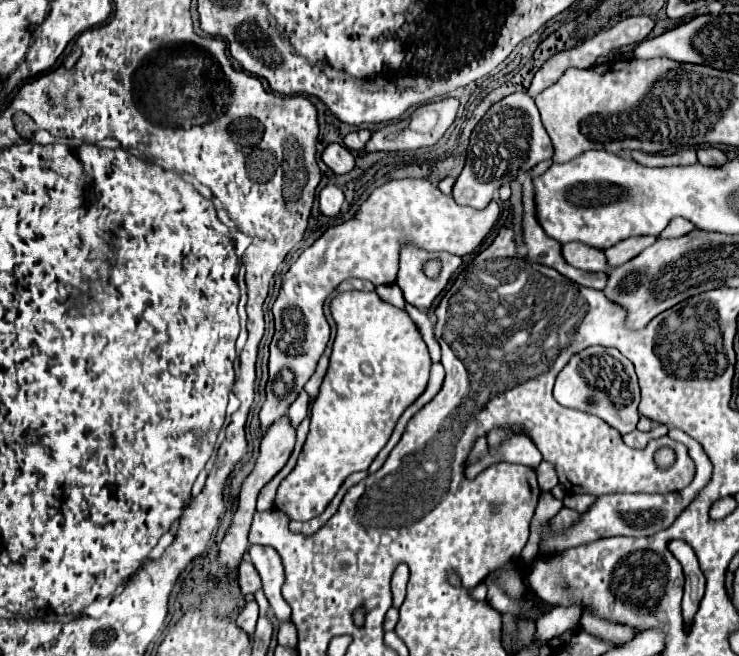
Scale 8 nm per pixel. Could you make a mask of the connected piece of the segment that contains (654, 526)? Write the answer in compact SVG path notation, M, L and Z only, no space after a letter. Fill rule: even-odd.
M677 428L669 430L667 435L689 448L689 454L693 456L695 466L697 466L695 480L685 490L681 490L677 494L609 494L609 496L601 496L601 498L597 498L597 504L591 506L591 510L581 516L581 522L575 528L569 528L565 534L549 536L547 534L549 526L545 526L541 532L541 542L539 542L541 552L551 554L551 552L565 550L571 546L589 544L599 538L609 538L609 536L613 536L613 530L617 530L617 536L653 536L665 528L669 528L677 520L677 516L693 502L693 498L697 498L697 494L705 488L705 484L709 484L713 466L709 462L709 456L705 454L703 446L695 438L689 438L685 432Z

